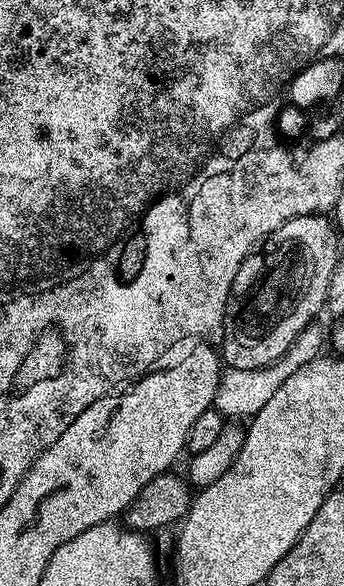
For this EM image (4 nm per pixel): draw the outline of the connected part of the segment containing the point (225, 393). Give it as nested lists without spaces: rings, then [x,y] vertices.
[[[320,322],[307,324],[302,330],[302,334],[298,334],[298,338],[290,346],[290,350],[286,350],[286,354],[282,354],[282,358],[278,358],[270,366],[255,368],[254,370],[228,368],[221,375],[214,406],[225,418],[232,418],[232,416],[251,418],[256,416],[258,410],[262,410],[262,406],[266,406],[266,402],[270,402],[270,398],[274,398],[274,393],[286,383],[286,378],[290,378],[290,374],[294,374],[296,371],[302,370],[302,366],[314,362],[325,351],[325,348],[326,328],[323,328]]]

